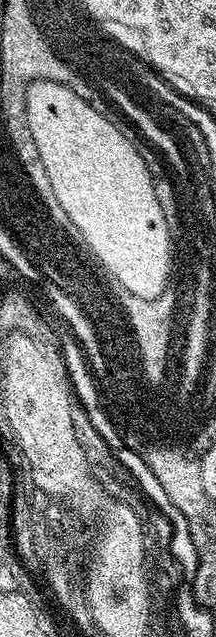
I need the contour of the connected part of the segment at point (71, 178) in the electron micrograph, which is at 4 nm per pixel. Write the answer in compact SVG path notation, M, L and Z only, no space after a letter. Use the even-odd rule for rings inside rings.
M41 80L31 82L26 87L26 115L28 116L28 128L32 128L32 140L36 140L36 149L40 152L44 172L48 172L50 190L56 192L56 200L60 200L61 206L64 207L65 218L72 220L72 224L76 224L76 228L80 228L82 239L90 245L92 252L98 257L98 261L102 262L104 268L108 268L108 272L112 272L112 276L125 280L126 286L129 287L133 295L141 295L143 298L151 299L158 298L170 285L171 262L173 260L170 232L164 218L164 205L158 201L154 191L154 178L150 175L147 159L142 158L141 152L130 143L129 136L116 123L109 122L92 103L94 102L76 96L76 92L72 92L72 88L59 82L43 82Z

